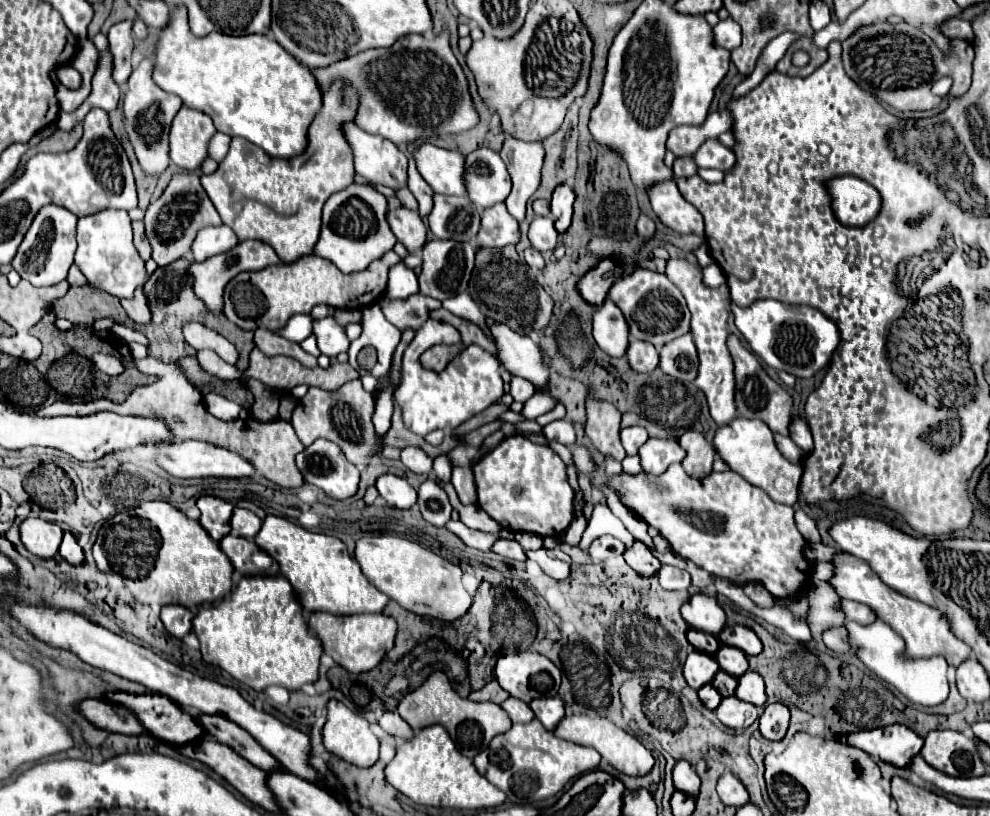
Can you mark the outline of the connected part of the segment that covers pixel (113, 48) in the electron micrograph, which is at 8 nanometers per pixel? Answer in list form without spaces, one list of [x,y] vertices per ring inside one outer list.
[[[131,21],[117,23],[109,29],[109,53],[113,57],[113,71],[111,77],[117,85],[125,85],[131,75],[131,51],[133,51],[133,35],[131,35]]]

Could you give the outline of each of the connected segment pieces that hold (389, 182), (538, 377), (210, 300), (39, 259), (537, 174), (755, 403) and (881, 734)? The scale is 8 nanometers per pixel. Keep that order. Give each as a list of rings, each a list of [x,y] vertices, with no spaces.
[[[351,121],[343,123],[343,135],[353,153],[355,173],[391,189],[395,189],[395,185],[405,187],[407,157],[391,141],[369,135]]]
[[[487,317],[487,327],[497,345],[499,363],[517,377],[527,379],[537,391],[549,389],[549,367],[543,361],[541,347],[527,335],[519,335],[509,325]]]
[[[241,241],[239,245],[235,245],[231,251],[221,253],[221,255],[213,255],[203,263],[191,263],[187,273],[191,275],[191,285],[193,285],[193,293],[205,303],[207,311],[215,313],[215,315],[223,315],[223,291],[225,285],[239,273],[243,271],[259,271],[265,269],[269,265],[277,265],[279,257],[275,255],[275,251],[261,243],[261,241]]]
[[[57,205],[43,207],[41,213],[37,213],[23,243],[19,245],[15,261],[11,263],[13,269],[35,287],[51,287],[61,283],[67,277],[67,271],[73,263],[73,253],[77,249],[75,227],[77,227],[77,217],[67,209]]]
[[[511,137],[505,139],[501,149],[501,159],[507,165],[507,171],[513,181],[513,189],[505,201],[507,211],[517,221],[525,219],[527,199],[537,191],[541,181],[541,165],[543,165],[543,145],[515,141]]]
[[[735,335],[729,337],[727,345],[729,345],[729,351],[731,351],[733,363],[735,363],[735,379],[737,379],[735,405],[737,405],[737,413],[741,417],[747,417],[747,419],[761,419],[769,425],[769,429],[773,433],[787,435],[787,427],[791,423],[791,407],[793,407],[791,395],[765,373],[765,369],[757,361],[757,357],[747,347],[743,347],[741,341]]]
[[[903,725],[871,729],[845,739],[849,745],[895,767],[907,767],[923,747],[923,739]]]

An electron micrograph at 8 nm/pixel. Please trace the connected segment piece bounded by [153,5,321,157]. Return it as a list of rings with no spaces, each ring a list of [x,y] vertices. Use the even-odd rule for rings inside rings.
[[[185,5],[171,7],[169,23],[159,33],[159,41],[155,45],[153,81],[163,91],[181,97],[183,105],[207,113],[217,131],[229,137],[243,137],[273,157],[293,157],[307,147],[307,127],[321,107],[321,91],[309,75],[309,69],[291,57],[275,39],[267,35],[231,37],[223,33],[197,37],[189,31]]]

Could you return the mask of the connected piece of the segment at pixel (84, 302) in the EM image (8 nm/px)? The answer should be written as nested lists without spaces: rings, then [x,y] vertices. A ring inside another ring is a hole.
[[[85,285],[83,289],[69,289],[65,297],[59,297],[51,305],[55,317],[69,319],[73,325],[91,327],[97,319],[113,319],[113,321],[131,321],[117,297],[109,293]]]

